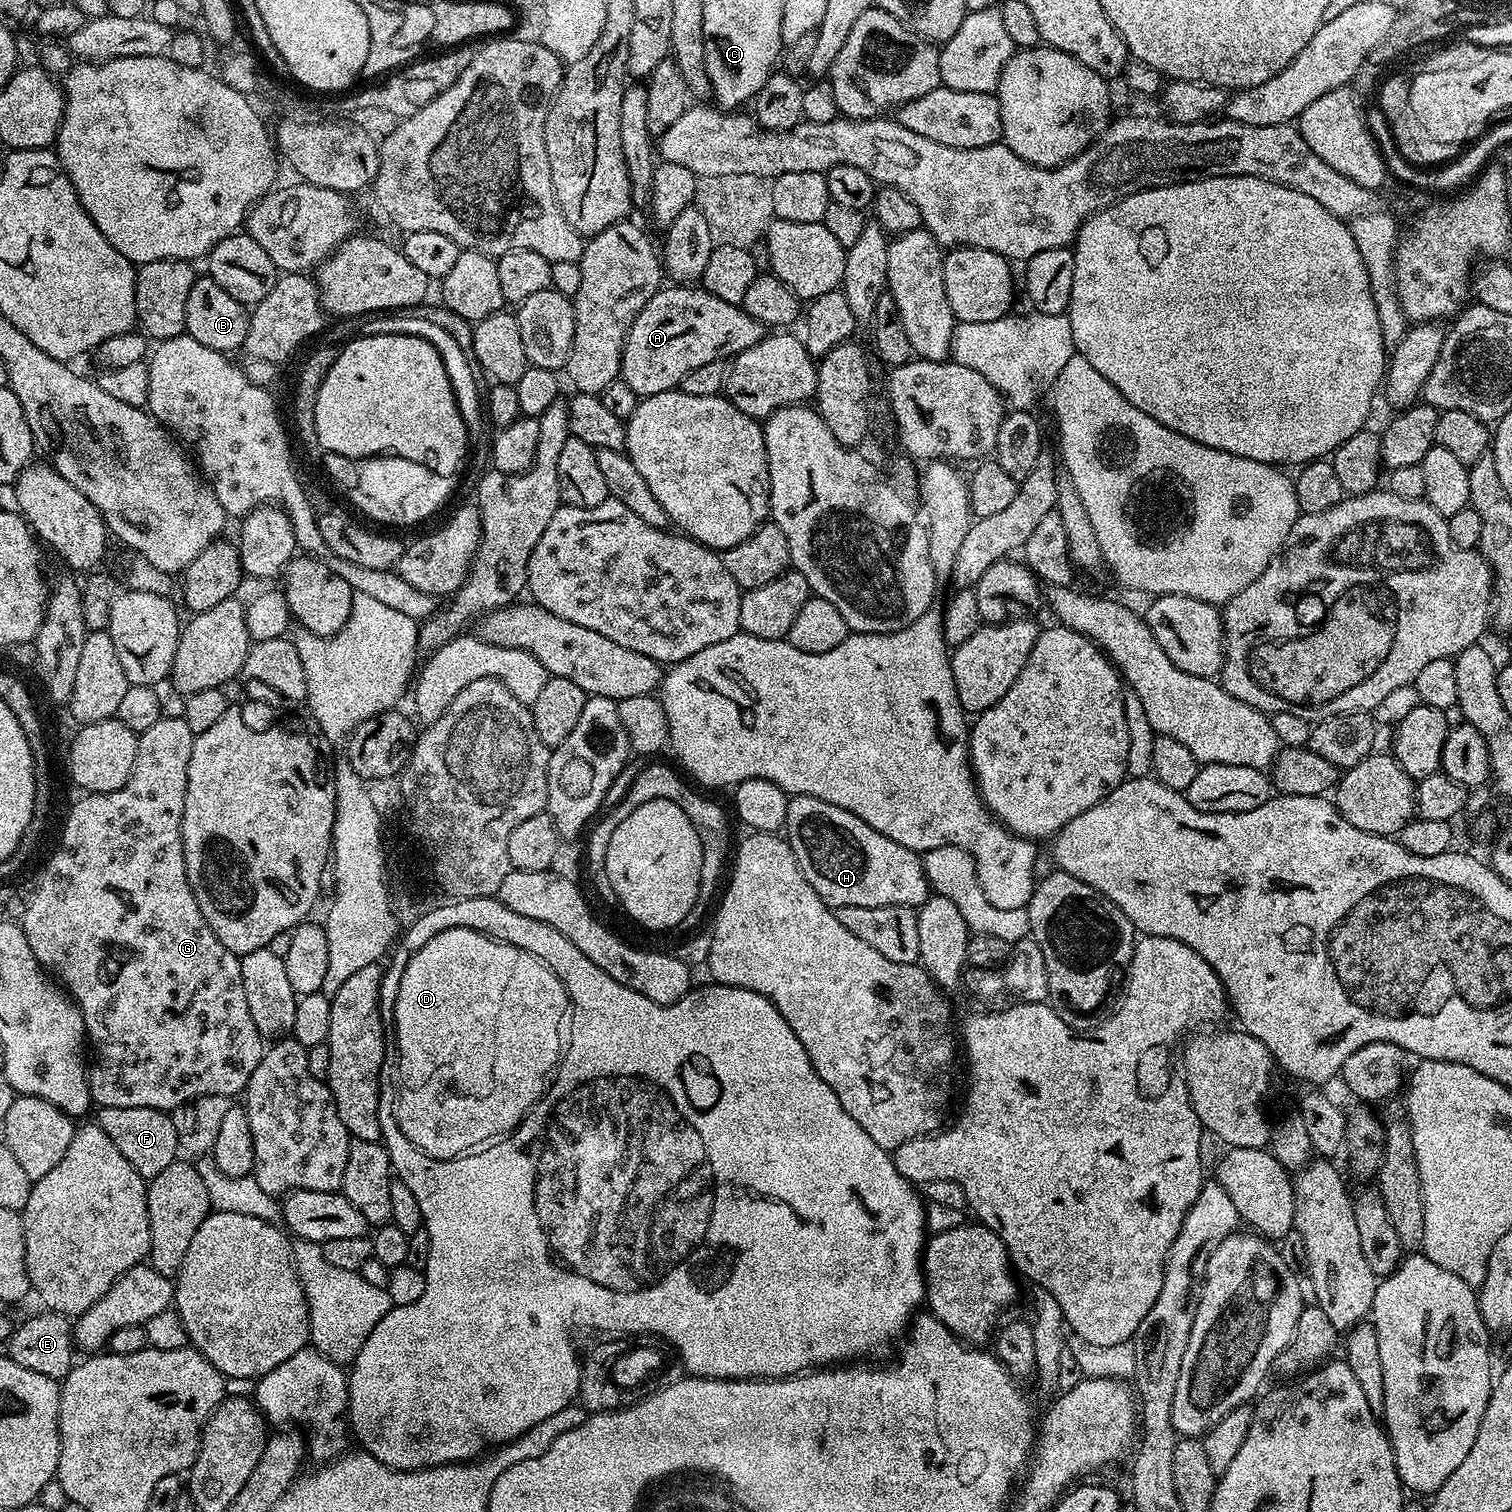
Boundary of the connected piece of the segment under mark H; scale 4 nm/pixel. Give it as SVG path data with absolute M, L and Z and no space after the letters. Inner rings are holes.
M792 796L786 806L783 831L802 874L833 909L842 906L906 906L919 909L928 901L930 885L924 873L921 853L898 846L898 842L886 838L886 834L878 834L874 826L866 826L862 818L850 810L842 810L842 806L830 806L830 802L822 802L813 796Z

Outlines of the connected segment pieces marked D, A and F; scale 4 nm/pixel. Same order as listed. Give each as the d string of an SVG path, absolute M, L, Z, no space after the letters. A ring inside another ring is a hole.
M448 928L430 938L430 942L426 942L407 957L400 979L400 989L396 995L394 1015L396 1046L400 1050L400 1076L404 1079L395 1125L402 1130L402 1134L406 1134L410 1142L414 1142L414 1146L421 1148L428 1156L433 1156L436 1160L452 1160L455 1156L463 1156L511 1132L544 1095L546 1085L555 1073L566 1047L566 1025L570 1020L570 1005L568 992L559 978L529 952L504 944L501 940L492 940L469 928Z
M664 286L642 306L630 326L619 379L634 390L637 398L670 392L690 370L706 366L706 362L727 361L757 344L765 334L764 325L750 318L741 305L722 302L703 286Z
M110 1106L100 1108L94 1116L95 1123L99 1124L114 1147L138 1170L138 1174L145 1178L151 1178L162 1174L166 1166L170 1166L178 1159L180 1143L178 1134L174 1134L174 1122L167 1111L146 1106Z

